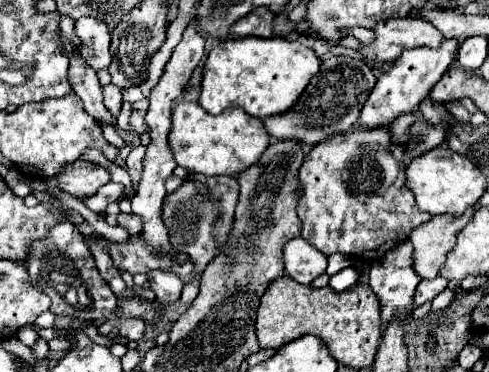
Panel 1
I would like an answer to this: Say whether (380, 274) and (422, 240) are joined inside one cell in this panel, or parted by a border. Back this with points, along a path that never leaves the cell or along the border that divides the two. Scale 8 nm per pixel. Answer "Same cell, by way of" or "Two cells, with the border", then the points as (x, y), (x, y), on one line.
Two cells, with the border (408, 240), (412, 243), (413, 246), (413, 269), (416, 270), (417, 275), (422, 280)

